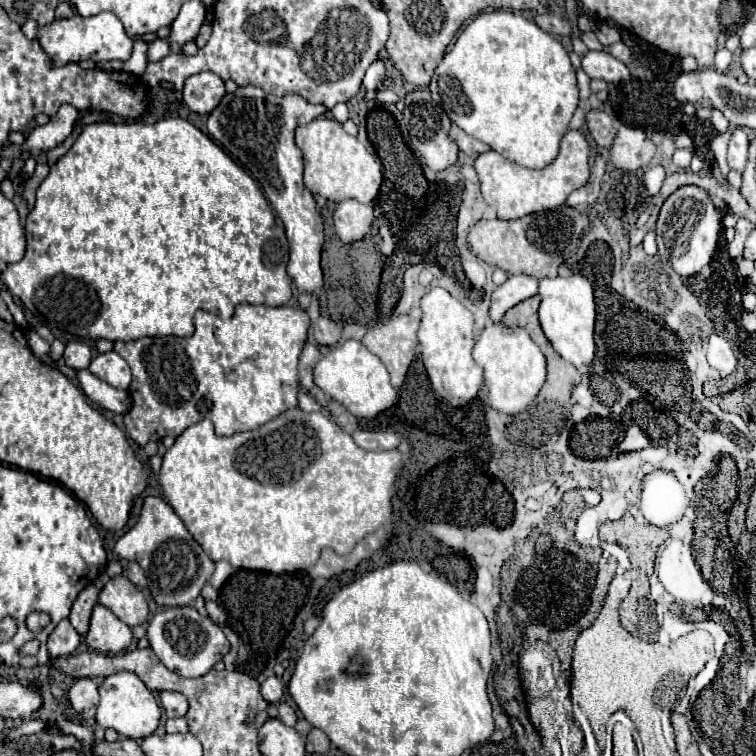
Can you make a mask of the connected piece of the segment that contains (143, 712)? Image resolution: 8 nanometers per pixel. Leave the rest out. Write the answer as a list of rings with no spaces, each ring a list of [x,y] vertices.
[[[114,673],[104,679],[100,685],[100,705],[96,713],[98,725],[104,729],[116,729],[122,737],[130,739],[144,739],[152,735],[160,723],[160,707],[154,699],[154,695],[148,691],[148,687],[142,683],[142,679],[136,673]]]

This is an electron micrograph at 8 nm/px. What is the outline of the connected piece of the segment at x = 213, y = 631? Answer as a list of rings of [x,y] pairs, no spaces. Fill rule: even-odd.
[[[170,607],[154,615],[148,625],[148,639],[158,659],[178,675],[204,675],[230,651],[222,629],[210,617],[202,617],[190,607]]]

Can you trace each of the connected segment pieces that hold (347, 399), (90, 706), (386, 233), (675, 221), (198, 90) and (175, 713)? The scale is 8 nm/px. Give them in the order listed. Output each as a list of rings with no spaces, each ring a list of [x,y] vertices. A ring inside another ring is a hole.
[[[346,341],[344,345],[326,353],[314,367],[314,383],[334,401],[340,401],[358,419],[374,419],[378,413],[396,403],[396,389],[390,385],[390,375],[382,361],[372,355],[360,341]]]
[[[78,679],[68,691],[72,709],[84,719],[92,719],[98,705],[98,685],[92,679]]]
[[[386,225],[379,228],[378,235],[380,235],[380,243],[378,243],[380,253],[382,253],[382,255],[386,255],[386,257],[390,257],[390,255],[392,255],[392,251],[396,248],[397,243],[395,237]]]
[[[684,185],[664,201],[656,223],[656,239],[660,241],[660,253],[672,261],[672,267],[678,273],[684,275],[686,271],[688,275],[696,275],[710,263],[718,245],[720,229],[722,213],[712,205],[710,195],[696,185]]]
[[[196,73],[184,81],[182,101],[194,113],[210,113],[224,97],[224,81],[214,73]]]
[[[162,691],[160,701],[162,701],[166,717],[184,717],[186,711],[188,711],[188,701],[186,701],[186,697],[182,693]]]

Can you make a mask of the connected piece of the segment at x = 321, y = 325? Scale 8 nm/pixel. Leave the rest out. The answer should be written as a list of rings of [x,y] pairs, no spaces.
[[[320,317],[318,323],[314,325],[314,339],[318,345],[336,345],[340,341],[340,327],[328,317]]]

